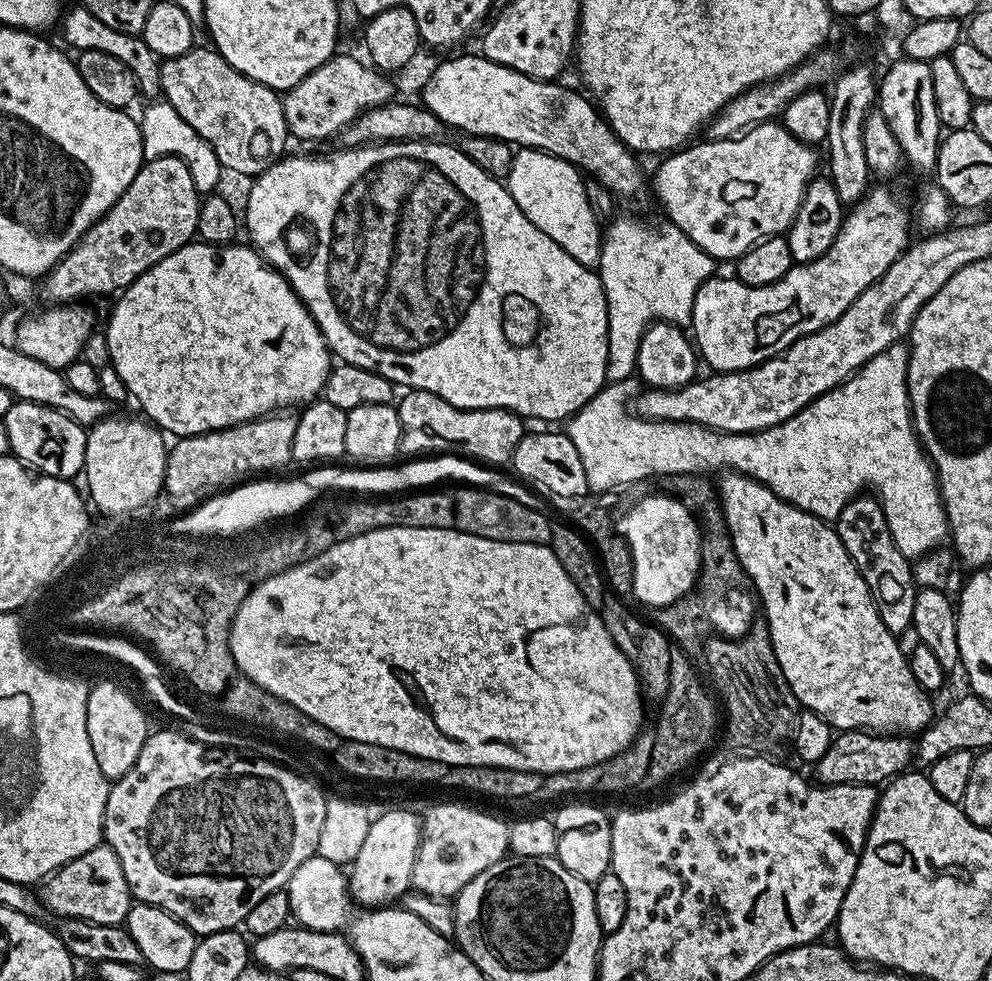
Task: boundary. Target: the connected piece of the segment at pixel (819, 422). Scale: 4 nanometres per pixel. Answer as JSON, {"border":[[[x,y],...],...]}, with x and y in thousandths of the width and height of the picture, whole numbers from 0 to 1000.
{"border":[[[914,350],[899,351],[893,357],[889,357],[889,361],[881,361],[881,365],[877,365],[877,369],[870,371],[847,394],[837,398],[833,402],[829,402],[824,408],[817,409],[803,424],[796,426],[792,431],[785,432],[779,436],[773,436],[767,440],[721,440],[719,436],[710,436],[706,432],[695,432],[684,428],[648,428],[637,423],[633,413],[635,400],[632,400],[631,397],[632,394],[629,393],[610,393],[606,396],[601,401],[600,406],[587,413],[584,420],[576,425],[571,432],[571,443],[575,446],[575,451],[579,451],[580,457],[583,458],[583,467],[587,467],[587,476],[591,478],[591,491],[598,503],[601,501],[601,504],[609,504],[614,499],[621,499],[626,495],[635,493],[643,493],[646,489],[655,489],[662,485],[674,485],[675,483],[688,483],[689,481],[710,483],[715,480],[713,477],[727,476],[726,478],[746,481],[750,485],[760,486],[764,491],[771,493],[773,497],[778,497],[780,504],[784,504],[784,508],[788,508],[792,512],[796,512],[800,516],[804,516],[808,520],[821,524],[832,532],[843,531],[849,524],[851,517],[863,506],[868,505],[868,503],[874,499],[886,510],[891,521],[891,527],[895,533],[895,539],[905,557],[905,561],[909,561],[909,565],[916,569],[926,569],[941,562],[945,557],[948,557],[944,555],[950,554],[951,550],[953,554],[957,549],[956,529],[952,523],[952,513],[948,507],[948,496],[944,490],[944,478],[941,477],[939,469],[935,468],[935,464],[928,457],[927,449],[923,444],[923,436],[919,433],[919,415],[915,412]]]}

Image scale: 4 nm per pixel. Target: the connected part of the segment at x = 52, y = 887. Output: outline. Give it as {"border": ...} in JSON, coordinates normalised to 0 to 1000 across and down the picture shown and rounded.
{"border":[[[102,858],[95,866],[87,866],[79,875],[75,875],[70,881],[64,881],[58,888],[52,890],[39,902],[38,914],[44,923],[45,931],[56,936],[77,936],[87,940],[103,940],[104,942],[124,943],[129,937],[129,929],[133,926],[135,914],[129,906],[127,891],[123,891],[123,879],[119,879],[119,871],[108,860]]]}

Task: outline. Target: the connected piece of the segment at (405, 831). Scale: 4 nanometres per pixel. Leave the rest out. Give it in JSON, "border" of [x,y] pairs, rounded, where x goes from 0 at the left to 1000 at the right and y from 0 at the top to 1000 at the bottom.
{"border":[[[395,824],[376,835],[371,843],[369,858],[361,866],[350,890],[351,907],[356,918],[368,927],[386,926],[400,920],[415,905],[415,892],[419,878],[419,864],[423,861],[422,831],[407,824]]]}

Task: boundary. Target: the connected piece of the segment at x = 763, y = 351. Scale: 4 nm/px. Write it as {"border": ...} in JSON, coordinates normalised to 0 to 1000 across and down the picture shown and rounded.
{"border":[[[895,190],[887,191],[891,192],[880,191],[858,209],[833,259],[829,259],[824,265],[818,265],[816,269],[799,268],[797,275],[784,287],[772,292],[752,292],[747,285],[733,285],[727,279],[722,279],[708,291],[700,304],[696,343],[704,356],[705,366],[709,370],[711,367],[718,379],[747,379],[780,365],[785,359],[793,357],[804,345],[816,343],[841,329],[880,287],[893,279],[895,272],[917,248],[917,212]]]}

